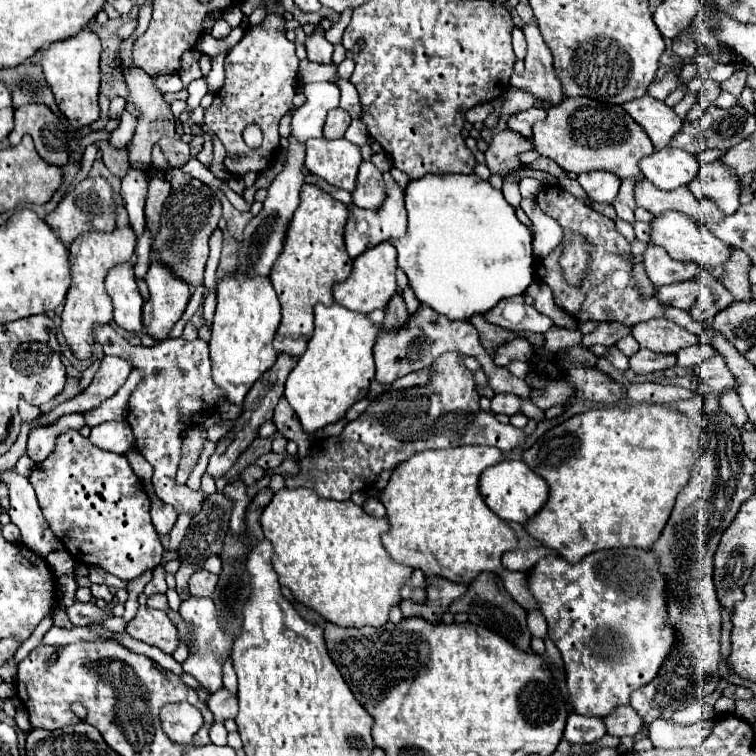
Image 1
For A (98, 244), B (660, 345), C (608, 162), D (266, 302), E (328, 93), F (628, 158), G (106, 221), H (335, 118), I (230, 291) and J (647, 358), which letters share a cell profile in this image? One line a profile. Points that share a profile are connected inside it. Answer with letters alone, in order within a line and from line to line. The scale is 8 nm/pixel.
A
B
C F
D I
E
G
H
J

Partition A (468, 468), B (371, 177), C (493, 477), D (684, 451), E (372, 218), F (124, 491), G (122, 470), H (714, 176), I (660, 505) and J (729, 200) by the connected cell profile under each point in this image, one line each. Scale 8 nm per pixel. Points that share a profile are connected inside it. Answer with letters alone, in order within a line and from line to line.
A
B
C
D I
E
F G
H J

